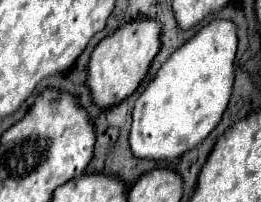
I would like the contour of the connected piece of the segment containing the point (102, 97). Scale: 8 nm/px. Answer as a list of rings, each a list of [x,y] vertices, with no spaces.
[[[150,18],[134,20],[118,28],[114,34],[106,36],[92,52],[88,62],[88,78],[86,86],[90,88],[92,102],[100,108],[112,108],[118,102],[132,96],[140,82],[144,80],[150,62],[160,50],[160,24]]]

